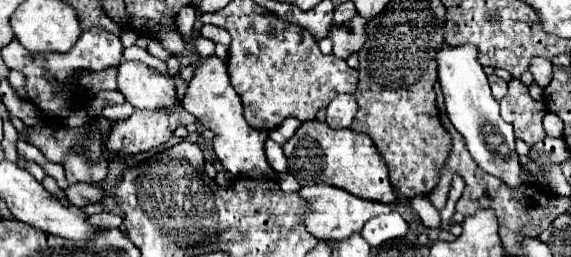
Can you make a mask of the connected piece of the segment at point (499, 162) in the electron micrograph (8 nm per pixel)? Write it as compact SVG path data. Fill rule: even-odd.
M442 43L436 55L436 63L438 63L438 81L444 93L446 113L452 125L466 139L466 147L474 157L474 161L478 163L478 167L490 175L500 177L510 187L522 185L526 181L526 175L522 173L522 165L514 151L514 131L510 123L504 123L504 119L500 117L498 101L490 95L486 73L478 63L478 47L472 45L450 47Z

